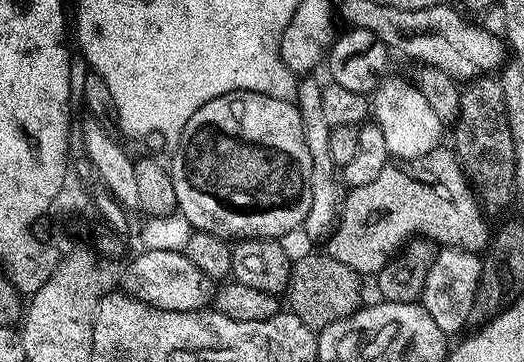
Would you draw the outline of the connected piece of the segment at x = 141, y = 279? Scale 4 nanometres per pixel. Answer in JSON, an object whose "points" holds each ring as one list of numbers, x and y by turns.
{"points":[[140,250,138,254,123,271,122,290,130,298,162,311,197,311,208,306,209,280,182,251]]}

